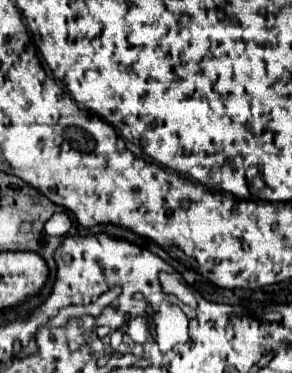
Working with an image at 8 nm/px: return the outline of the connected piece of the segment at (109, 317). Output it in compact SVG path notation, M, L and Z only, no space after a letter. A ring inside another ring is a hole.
M115 306L106 307L100 316L96 317L95 320L82 320L87 330L95 331L98 326L108 325L111 329L121 327L125 322L125 314ZM95 326L96 328L91 328Z

